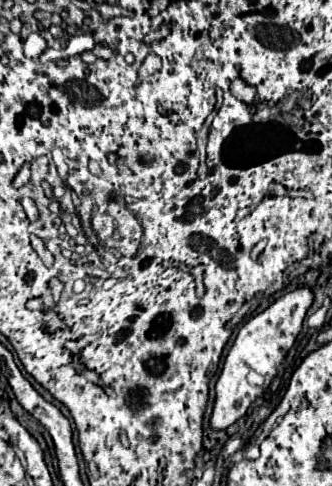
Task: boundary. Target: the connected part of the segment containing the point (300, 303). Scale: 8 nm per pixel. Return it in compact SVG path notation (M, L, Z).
M299 287L295 291L289 291L281 299L277 299L263 313L255 315L253 319L249 319L241 327L233 347L229 349L229 353L225 357L223 371L221 371L217 387L215 387L217 389L217 397L215 397L215 405L213 405L211 421L209 421L213 431L223 431L229 425L233 425L235 421L239 421L247 413L249 405L263 393L261 387L251 385L247 381L249 371L257 371L257 373L263 375L264 389L270 386L277 375L279 363L285 359L287 351L293 347L293 343L295 343L295 339L297 339L297 335L301 331L305 313L311 307L311 303L313 303L313 293L309 289L305 289L305 287Z

